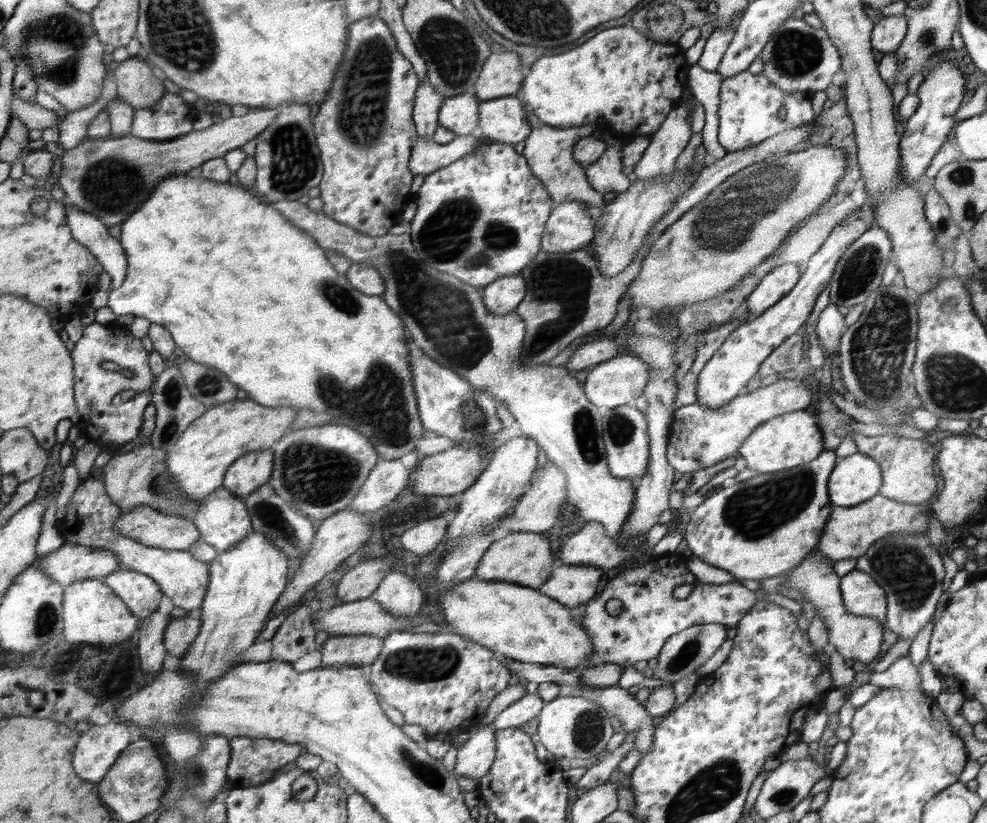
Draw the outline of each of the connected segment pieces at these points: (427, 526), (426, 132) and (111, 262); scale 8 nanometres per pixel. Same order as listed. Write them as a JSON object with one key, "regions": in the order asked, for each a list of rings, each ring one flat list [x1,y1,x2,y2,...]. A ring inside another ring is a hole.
{"regions":[[[442,517,423,520,401,534,401,544,412,554,419,557,427,556,441,544,442,536,447,532,449,524,447,519]],[[419,82,414,104,414,121,420,137,432,139,439,125,438,113,444,98,428,82]],[[69,205,68,223,76,240,83,242,99,258,104,265,104,271,112,278,112,285,106,290,98,290,91,300,91,306,96,309,108,306,111,288,120,288,128,278,129,258,121,239,116,238,110,228,98,219,98,216,84,212,79,206]]]}

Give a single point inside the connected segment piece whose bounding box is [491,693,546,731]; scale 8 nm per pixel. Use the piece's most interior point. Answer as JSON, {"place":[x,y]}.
{"place":[527,706]}

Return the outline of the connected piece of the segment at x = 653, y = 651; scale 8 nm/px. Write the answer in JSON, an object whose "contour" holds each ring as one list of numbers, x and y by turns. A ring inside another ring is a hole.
{"contour":[[674,554,654,557,608,580,602,592,585,603,586,612,581,625,589,632,595,646,590,666,612,662,625,667,640,660,657,658,672,636,694,625,716,623,730,630,747,616,758,600,760,597,739,580,725,584,702,584,702,580,698,582,694,574,690,574,684,562,676,562],[684,584,692,586,689,596,675,598,672,593,674,588],[612,598,623,602,620,615,612,616,606,611,605,604]]}

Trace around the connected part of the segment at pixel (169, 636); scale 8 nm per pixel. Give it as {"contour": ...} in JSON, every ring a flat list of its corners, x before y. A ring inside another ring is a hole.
{"contour":[[200,614,172,620,165,634,165,643,170,654,184,658,202,629,203,619]]}

